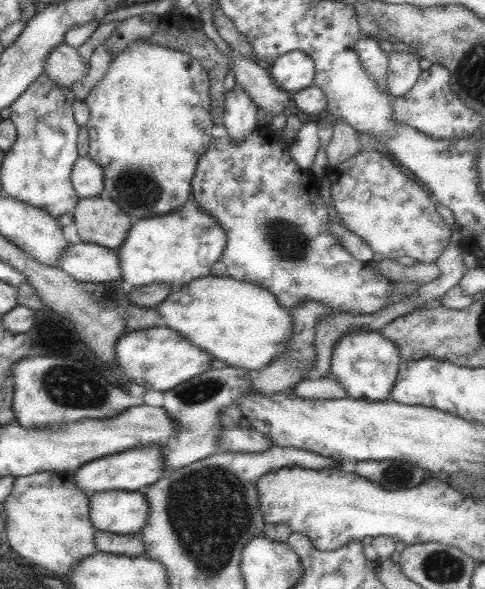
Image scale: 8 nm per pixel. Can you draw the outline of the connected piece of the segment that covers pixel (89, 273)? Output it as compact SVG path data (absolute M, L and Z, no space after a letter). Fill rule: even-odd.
M68 244L57 267L81 283L120 282L118 255L100 244Z

